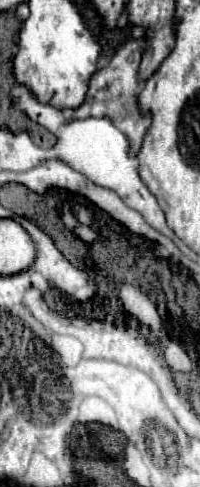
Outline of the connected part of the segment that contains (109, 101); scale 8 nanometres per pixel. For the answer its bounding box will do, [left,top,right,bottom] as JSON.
[72,39,150,157]

